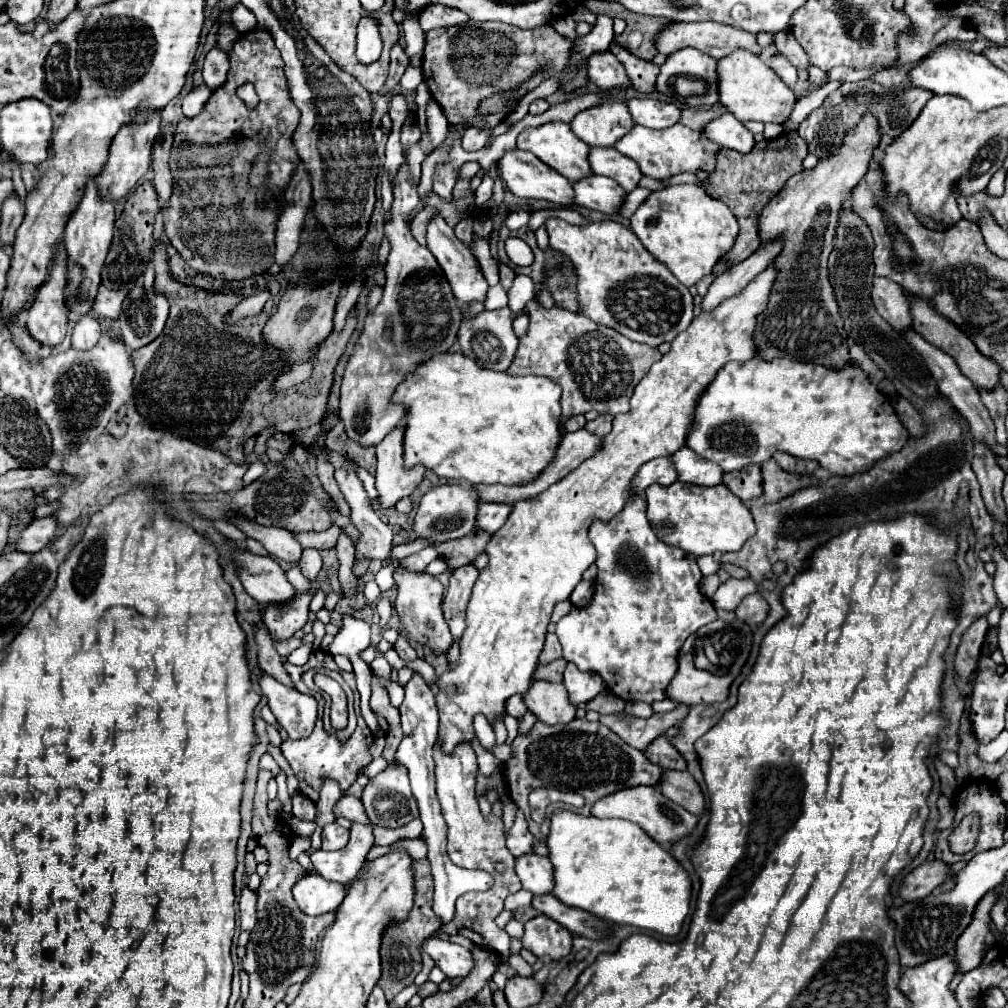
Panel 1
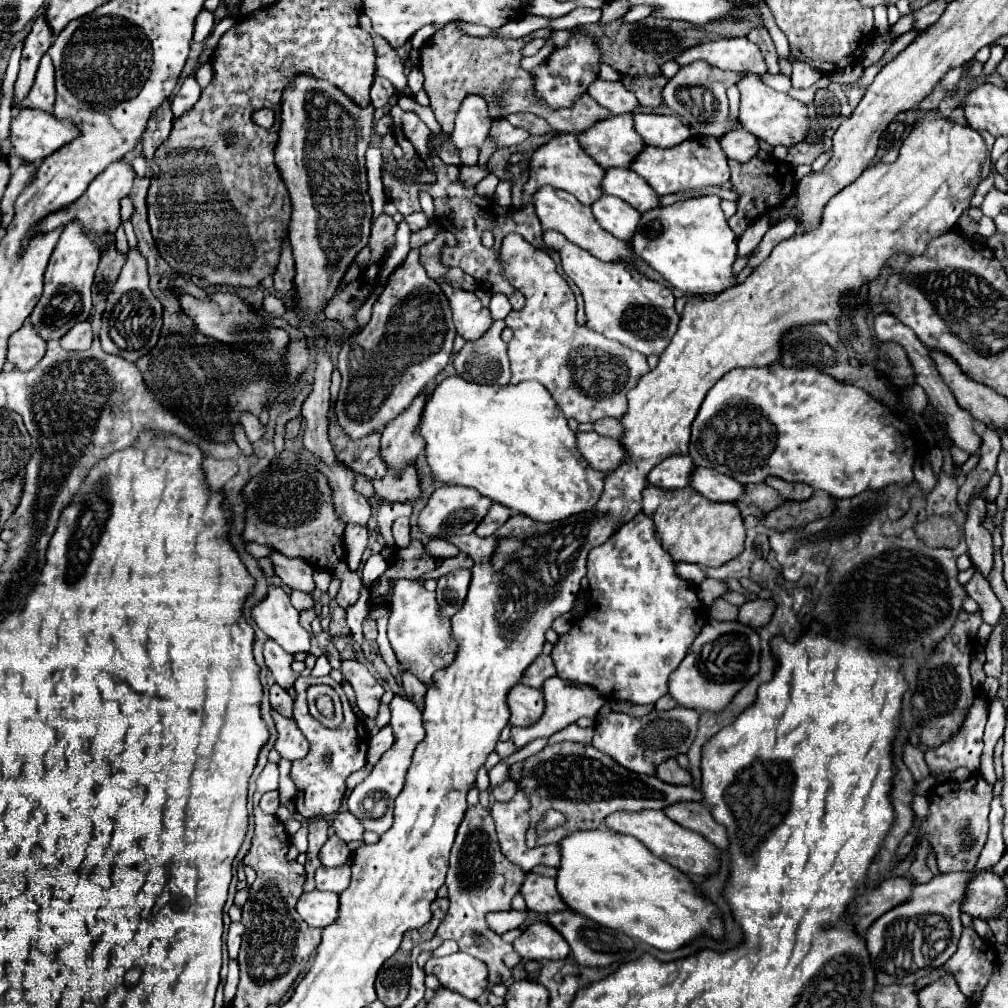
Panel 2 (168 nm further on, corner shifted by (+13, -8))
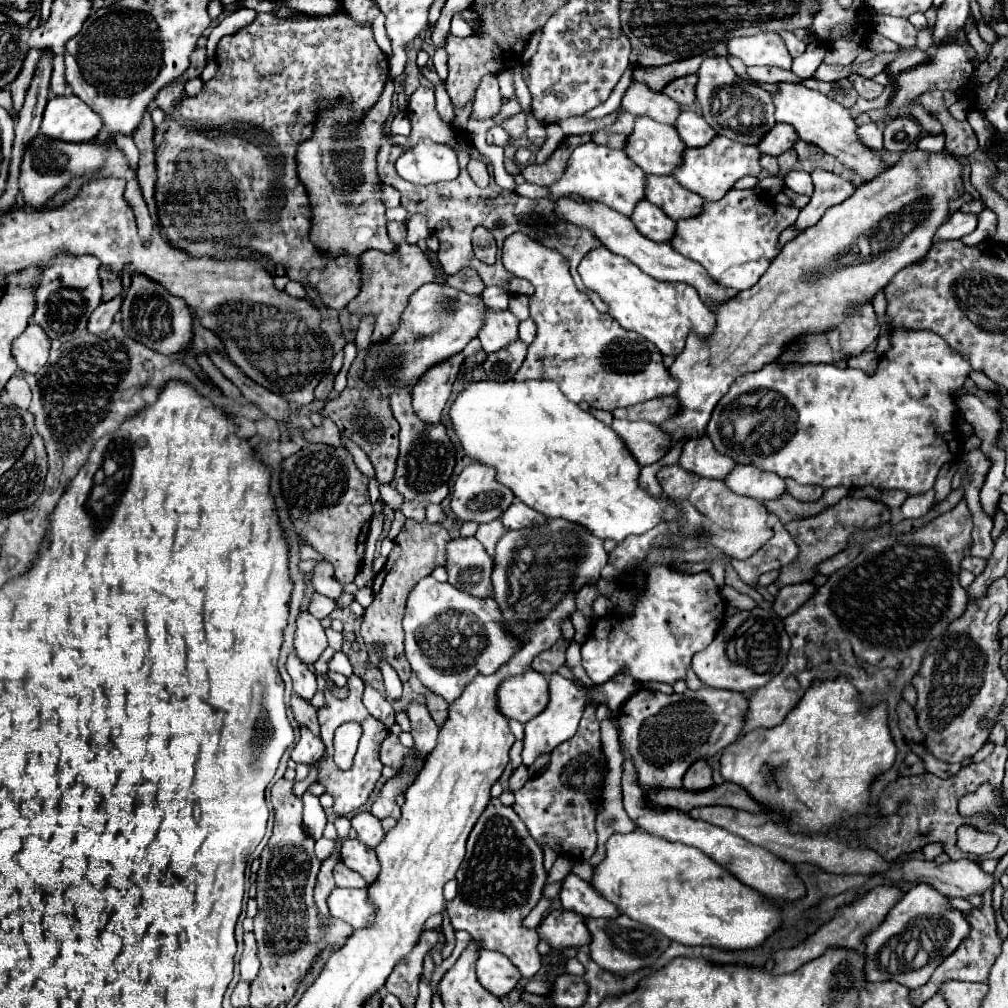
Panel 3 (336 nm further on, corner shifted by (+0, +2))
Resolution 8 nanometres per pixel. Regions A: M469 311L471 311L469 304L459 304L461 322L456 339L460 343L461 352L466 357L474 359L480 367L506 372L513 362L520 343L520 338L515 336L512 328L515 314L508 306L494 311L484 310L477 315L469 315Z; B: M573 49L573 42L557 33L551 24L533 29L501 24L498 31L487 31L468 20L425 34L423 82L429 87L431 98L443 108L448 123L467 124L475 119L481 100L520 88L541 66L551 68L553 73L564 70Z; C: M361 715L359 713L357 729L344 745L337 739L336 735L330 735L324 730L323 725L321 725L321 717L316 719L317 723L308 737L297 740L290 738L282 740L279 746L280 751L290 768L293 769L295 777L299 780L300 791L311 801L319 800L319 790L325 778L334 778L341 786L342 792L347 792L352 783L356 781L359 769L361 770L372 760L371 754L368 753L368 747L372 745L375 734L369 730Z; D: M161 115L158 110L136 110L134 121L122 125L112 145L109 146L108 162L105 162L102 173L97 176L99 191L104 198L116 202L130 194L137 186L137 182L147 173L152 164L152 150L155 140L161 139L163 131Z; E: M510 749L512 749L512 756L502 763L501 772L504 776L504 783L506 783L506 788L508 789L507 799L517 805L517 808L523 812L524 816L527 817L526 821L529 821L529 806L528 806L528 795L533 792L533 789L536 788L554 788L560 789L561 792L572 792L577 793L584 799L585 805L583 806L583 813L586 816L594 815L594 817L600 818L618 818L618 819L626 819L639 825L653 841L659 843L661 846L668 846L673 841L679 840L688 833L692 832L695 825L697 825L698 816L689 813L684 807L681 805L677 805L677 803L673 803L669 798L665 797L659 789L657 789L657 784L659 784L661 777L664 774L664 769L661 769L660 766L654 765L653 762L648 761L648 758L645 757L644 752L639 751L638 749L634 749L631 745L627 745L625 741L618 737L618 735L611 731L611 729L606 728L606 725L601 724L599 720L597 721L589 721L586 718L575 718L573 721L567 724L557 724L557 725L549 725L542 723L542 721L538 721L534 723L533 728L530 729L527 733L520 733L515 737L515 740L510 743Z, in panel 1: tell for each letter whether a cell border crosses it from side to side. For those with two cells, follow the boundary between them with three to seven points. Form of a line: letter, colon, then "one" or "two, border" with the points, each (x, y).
A: one
B: one
C: one
D: one
E: two, border (655, 786), (636, 784), (609, 792), (590, 807), (590, 814)

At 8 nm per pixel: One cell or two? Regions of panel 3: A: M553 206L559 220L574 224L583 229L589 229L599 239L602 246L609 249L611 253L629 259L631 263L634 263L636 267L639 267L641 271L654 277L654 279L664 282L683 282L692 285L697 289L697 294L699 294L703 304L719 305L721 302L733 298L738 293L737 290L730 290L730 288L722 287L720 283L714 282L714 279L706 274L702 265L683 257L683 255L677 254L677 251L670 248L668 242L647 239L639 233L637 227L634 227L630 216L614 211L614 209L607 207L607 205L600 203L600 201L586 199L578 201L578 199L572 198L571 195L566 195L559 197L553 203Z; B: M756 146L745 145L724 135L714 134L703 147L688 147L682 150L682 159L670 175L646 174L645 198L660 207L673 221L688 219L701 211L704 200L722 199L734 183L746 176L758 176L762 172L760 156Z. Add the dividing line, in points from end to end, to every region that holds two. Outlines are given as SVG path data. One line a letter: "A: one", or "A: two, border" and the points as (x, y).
A: one
B: two, border (671, 176), (686, 188), (696, 192), (703, 200)

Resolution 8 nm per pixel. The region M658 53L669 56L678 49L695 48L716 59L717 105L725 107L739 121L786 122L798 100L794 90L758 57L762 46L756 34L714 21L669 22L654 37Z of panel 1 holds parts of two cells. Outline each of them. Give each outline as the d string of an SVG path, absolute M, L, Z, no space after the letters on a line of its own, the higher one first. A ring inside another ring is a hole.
M714 21L666 23L654 37L653 46L656 46L658 53L666 56L672 55L678 49L695 48L716 60L725 57L728 53L733 52L734 49L748 49L749 52L759 54L762 48L760 43L757 42L756 34Z
M734 49L725 57L716 60L717 105L725 107L739 121L769 122L782 125L786 122L798 100L794 90L782 78L748 49Z

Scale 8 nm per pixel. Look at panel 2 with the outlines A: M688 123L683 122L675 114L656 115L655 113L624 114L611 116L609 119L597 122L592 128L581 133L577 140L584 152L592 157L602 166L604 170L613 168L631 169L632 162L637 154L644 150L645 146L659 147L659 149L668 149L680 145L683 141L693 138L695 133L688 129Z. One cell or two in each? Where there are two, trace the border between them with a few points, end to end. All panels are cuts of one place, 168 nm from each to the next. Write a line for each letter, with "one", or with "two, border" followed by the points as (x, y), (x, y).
A: two, border (633, 114), (632, 120), (635, 130), (647, 145)

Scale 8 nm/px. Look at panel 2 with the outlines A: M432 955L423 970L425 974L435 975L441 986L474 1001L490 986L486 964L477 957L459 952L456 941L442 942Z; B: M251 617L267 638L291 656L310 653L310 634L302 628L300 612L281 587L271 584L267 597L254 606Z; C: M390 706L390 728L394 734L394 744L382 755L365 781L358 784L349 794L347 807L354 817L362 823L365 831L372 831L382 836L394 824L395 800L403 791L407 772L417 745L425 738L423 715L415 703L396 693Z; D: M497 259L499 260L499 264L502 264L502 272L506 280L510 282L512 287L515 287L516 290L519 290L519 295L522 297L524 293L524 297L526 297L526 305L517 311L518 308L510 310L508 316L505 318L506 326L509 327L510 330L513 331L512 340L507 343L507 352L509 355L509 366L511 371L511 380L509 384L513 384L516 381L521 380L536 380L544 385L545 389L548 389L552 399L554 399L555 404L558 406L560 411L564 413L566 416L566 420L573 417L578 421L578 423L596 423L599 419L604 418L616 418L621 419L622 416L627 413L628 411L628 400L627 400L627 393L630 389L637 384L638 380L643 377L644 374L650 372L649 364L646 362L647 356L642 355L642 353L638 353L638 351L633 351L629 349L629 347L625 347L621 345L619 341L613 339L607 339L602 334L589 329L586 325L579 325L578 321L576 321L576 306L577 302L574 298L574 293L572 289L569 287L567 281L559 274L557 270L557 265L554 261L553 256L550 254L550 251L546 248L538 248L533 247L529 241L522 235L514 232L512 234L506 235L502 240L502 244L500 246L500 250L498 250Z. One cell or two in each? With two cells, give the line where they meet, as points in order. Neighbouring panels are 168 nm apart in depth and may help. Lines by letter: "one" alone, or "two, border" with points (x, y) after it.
A: two, border (458, 952), (445, 955), (433, 957)
B: one
C: one
D: one

